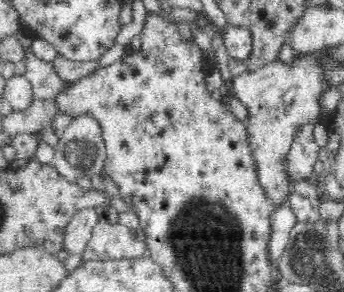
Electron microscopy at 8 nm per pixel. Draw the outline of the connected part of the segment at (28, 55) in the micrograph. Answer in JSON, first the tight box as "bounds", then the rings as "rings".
{"bounds":[25,50,69,99],"rings":[[[31,50],[25,52],[26,78],[32,83],[35,97],[40,99],[55,99],[65,88],[69,88],[69,81],[65,81],[54,68],[54,62],[46,62],[38,58]]]}

